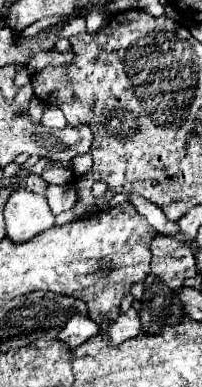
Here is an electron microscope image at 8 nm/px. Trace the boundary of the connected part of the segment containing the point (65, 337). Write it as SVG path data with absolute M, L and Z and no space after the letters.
M77 313L69 319L69 323L61 329L59 333L59 341L67 343L69 349L79 347L81 343L85 343L87 339L91 339L93 335L97 335L97 325L93 325L93 319Z

